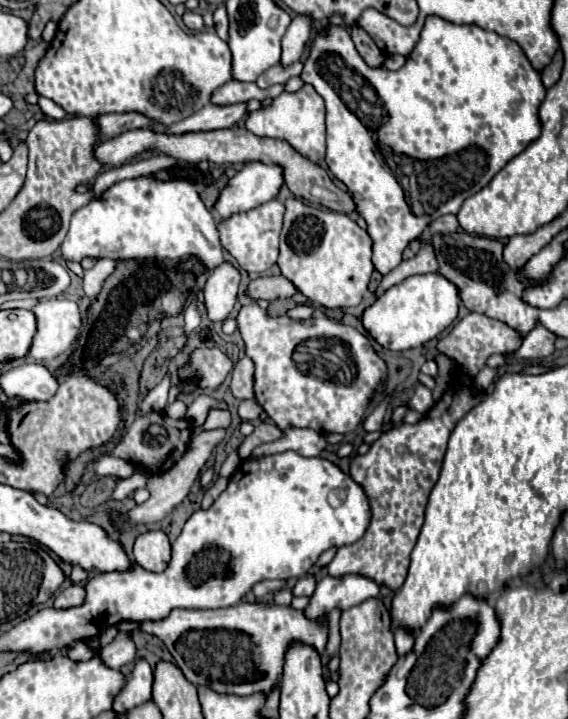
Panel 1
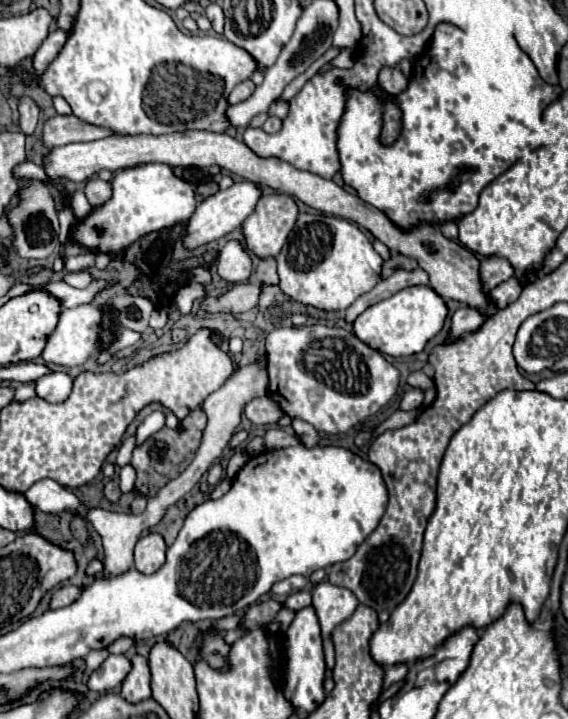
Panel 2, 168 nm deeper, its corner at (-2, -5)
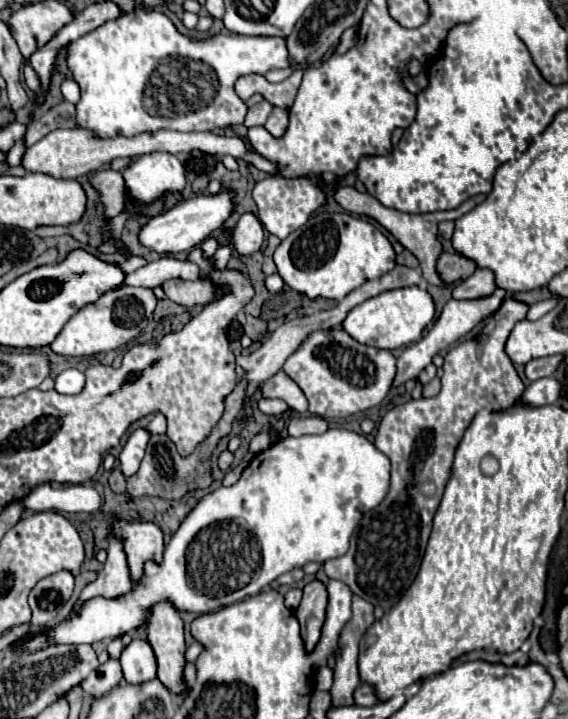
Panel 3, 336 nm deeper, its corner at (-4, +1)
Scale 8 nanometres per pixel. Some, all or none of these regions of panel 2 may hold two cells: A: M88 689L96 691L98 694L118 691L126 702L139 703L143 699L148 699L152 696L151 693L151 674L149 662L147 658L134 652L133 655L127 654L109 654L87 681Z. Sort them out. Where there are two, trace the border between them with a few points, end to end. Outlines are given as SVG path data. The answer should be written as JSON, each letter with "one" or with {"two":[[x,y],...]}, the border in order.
{"A":{"two":[[130,655],[129,662],[131,667],[118,686],[118,690]]}}

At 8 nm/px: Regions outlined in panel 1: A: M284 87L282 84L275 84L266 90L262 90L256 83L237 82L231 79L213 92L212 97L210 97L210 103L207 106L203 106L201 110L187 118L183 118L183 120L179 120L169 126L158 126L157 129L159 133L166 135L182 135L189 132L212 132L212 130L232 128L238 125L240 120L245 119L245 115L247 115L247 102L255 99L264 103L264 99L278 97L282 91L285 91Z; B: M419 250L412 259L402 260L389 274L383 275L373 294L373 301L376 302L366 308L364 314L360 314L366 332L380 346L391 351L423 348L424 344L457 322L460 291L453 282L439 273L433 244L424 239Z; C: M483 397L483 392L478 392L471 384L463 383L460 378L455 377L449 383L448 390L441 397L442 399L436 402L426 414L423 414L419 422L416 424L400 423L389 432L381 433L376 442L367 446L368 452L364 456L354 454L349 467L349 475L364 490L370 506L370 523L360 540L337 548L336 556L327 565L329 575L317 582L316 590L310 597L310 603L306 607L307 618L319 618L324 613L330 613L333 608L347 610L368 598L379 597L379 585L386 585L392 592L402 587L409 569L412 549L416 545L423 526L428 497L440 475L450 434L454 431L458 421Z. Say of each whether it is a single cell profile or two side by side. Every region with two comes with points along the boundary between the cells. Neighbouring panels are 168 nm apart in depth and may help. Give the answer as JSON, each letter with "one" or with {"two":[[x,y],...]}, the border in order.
{"A":{"two":[[210,103],[217,105],[245,103]]},"B":{"two":[[438,272],[417,273],[406,277],[374,298]]},"C":{"two":[[329,575],[338,576],[345,573],[360,573],[369,577],[378,585]]}}

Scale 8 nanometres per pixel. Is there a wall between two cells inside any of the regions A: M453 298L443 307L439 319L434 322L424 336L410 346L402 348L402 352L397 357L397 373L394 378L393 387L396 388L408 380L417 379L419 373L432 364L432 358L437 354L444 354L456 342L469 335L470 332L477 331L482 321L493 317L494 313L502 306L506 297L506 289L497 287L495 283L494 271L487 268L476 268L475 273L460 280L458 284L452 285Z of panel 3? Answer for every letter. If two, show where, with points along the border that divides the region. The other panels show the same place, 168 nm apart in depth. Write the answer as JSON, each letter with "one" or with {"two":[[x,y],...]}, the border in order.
{"A":{"two":[[496,286],[492,292],[474,298],[452,298]]}}

